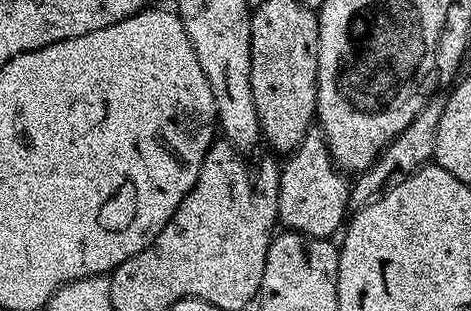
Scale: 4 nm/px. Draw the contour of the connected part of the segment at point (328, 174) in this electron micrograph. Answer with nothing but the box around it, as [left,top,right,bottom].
[277,131,351,238]

